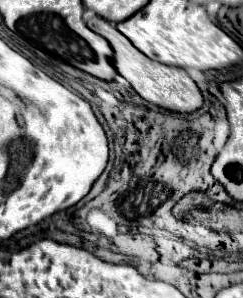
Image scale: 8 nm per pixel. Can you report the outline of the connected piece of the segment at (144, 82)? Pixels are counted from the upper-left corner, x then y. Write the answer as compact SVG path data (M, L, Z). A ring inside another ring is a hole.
M93 16L87 26L101 34L109 44L111 48L115 50L115 58L113 58L113 64L117 68L117 72L133 86L133 90L147 102L159 106L159 108L165 108L165 110L171 110L171 112L181 112L181 114L189 114L189 112L195 112L201 104L203 104L203 96L197 88L197 84L189 78L189 74L181 68L173 68L173 66L167 66L167 64L161 64L161 62L155 62L155 60L149 60L147 56L141 56L141 52L137 52L137 48L133 48L133 44L129 44L129 40L125 40L125 36L121 36L121 32L117 32L113 28L111 22L103 20L101 16Z

